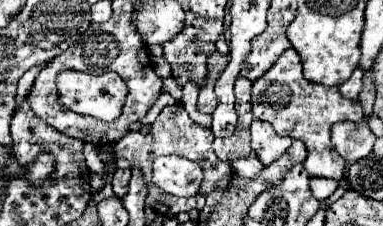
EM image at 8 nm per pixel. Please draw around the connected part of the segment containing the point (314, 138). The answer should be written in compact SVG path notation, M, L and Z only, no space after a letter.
M293 47L287 49L275 61L275 65L261 79L253 83L251 105L253 105L253 115L261 121L269 121L279 135L289 135L305 143L307 159L303 167L311 177L327 177L333 181L339 181L343 177L345 169L333 169L329 131L339 121L351 121L351 123L363 121L365 115L361 103L353 99L345 99L337 87L325 87L307 81L303 77L301 57Z

